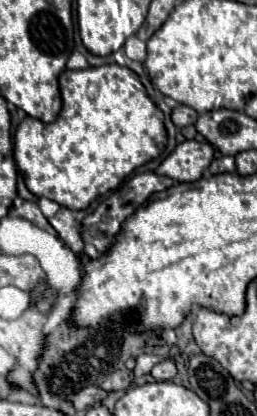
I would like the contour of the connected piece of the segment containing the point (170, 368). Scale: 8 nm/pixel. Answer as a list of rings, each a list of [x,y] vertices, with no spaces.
[[[163,360],[161,364],[153,366],[153,370],[151,370],[151,376],[155,380],[171,380],[171,378],[175,378],[175,374],[177,374],[177,368],[175,368],[173,360]]]

